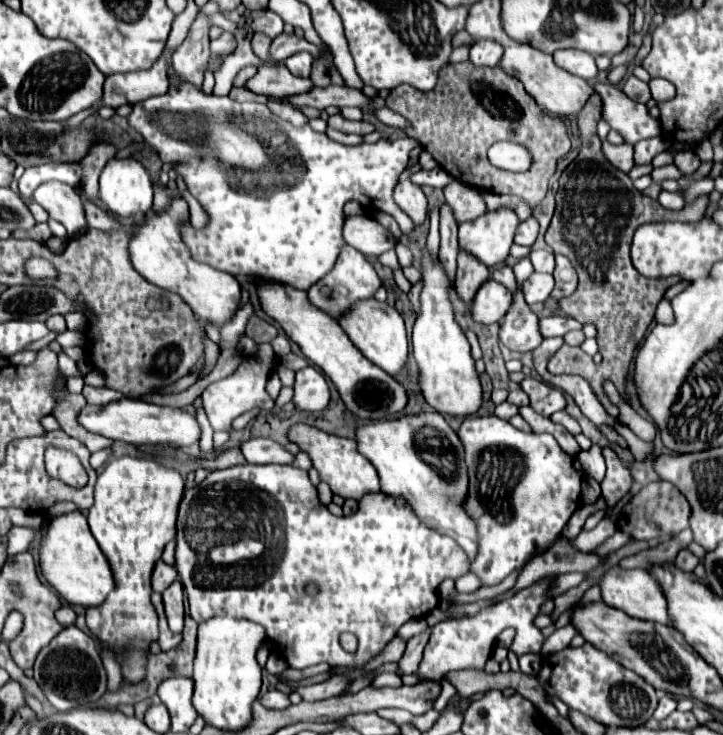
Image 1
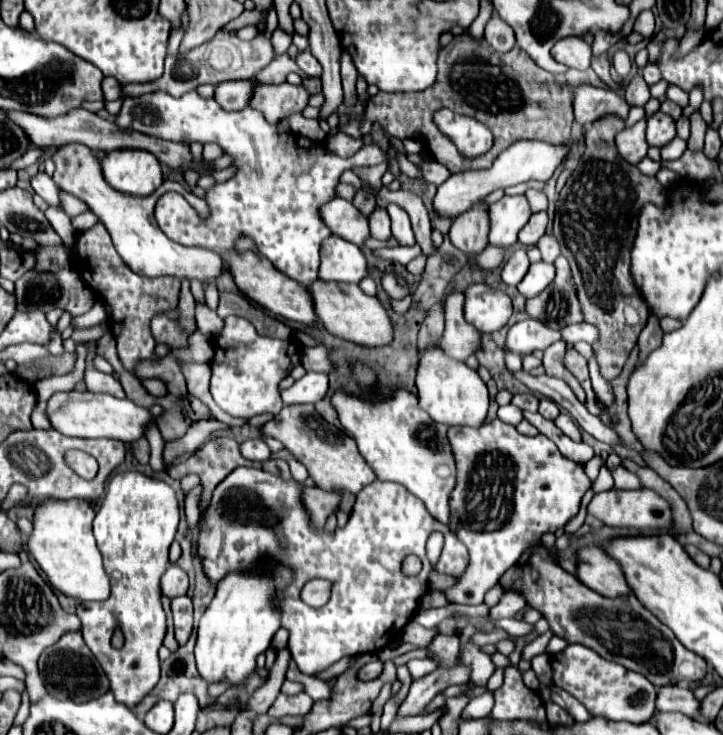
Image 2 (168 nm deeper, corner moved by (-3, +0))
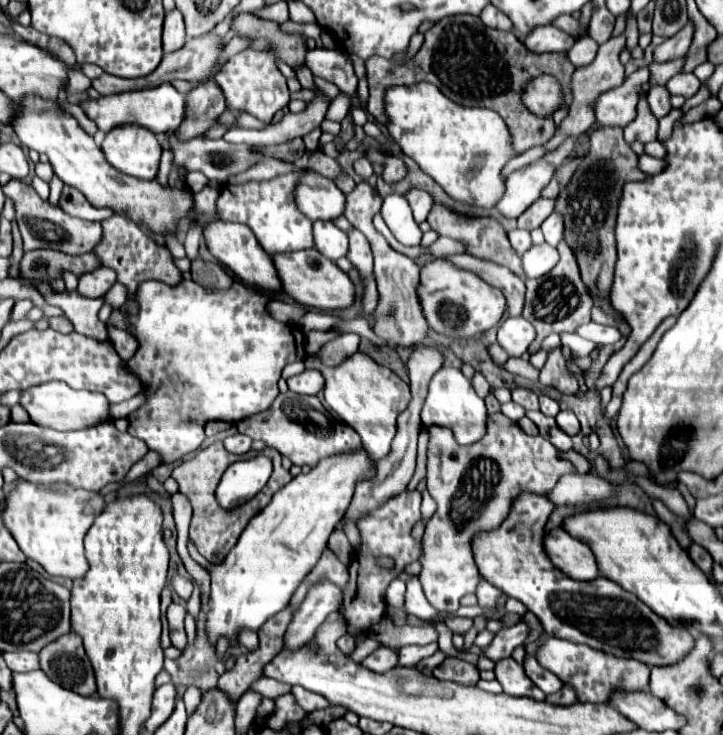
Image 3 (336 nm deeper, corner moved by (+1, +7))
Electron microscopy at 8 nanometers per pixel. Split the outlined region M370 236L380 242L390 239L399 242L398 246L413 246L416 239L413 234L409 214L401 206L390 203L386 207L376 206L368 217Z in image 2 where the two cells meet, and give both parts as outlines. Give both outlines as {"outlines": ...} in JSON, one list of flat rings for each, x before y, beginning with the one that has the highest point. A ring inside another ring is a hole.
{"outlines":[[[390,203,386,206,390,218,390,227,392,230,392,239,399,242,398,246,413,246,416,239,413,234,409,214,401,206]],[[376,206,375,210,368,217,370,236,380,242,388,243,392,239,390,218,386,207]]]}

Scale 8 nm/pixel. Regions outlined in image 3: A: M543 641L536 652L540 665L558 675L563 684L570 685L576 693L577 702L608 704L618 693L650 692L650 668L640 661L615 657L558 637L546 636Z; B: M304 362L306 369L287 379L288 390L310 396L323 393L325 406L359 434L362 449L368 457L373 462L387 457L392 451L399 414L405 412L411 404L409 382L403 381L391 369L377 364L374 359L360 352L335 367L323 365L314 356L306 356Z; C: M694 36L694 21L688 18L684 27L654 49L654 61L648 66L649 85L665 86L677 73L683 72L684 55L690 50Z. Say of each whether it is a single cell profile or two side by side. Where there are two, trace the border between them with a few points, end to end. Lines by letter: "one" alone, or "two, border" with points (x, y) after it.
A: one
B: two, border (306, 368), (316, 368), (322, 374), (324, 378), (323, 392)
C: two, border (683, 56), (672, 57), (661, 62), (654, 61)

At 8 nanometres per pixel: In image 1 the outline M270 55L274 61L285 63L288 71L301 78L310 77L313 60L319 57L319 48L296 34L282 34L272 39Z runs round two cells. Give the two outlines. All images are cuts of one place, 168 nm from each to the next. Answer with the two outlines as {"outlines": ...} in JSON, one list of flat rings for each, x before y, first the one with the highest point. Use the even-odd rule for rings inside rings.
{"outlines":[[[282,31,282,34,272,39,270,46,270,55,274,61,285,63,289,56,298,54,298,52,309,52,310,55,317,59,319,57,319,48,308,42,306,38,300,38,296,34,287,34]],[[298,52,298,54,293,54,293,56,288,57,285,61,285,66,294,76,308,78,310,77,313,60,315,59,309,52]]]}

